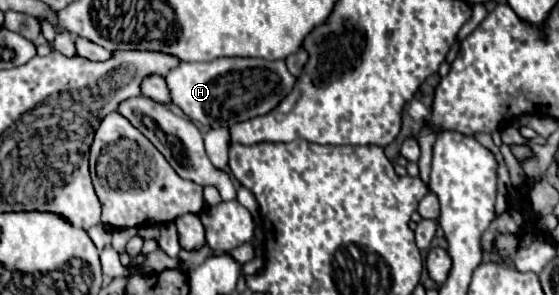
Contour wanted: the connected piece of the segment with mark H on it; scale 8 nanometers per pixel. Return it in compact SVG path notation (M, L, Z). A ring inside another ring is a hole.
M216 58L212 62L180 62L168 72L166 84L172 102L180 106L192 120L210 124L212 128L228 128L236 122L250 120L270 112L294 84L294 76L282 60L262 58Z

